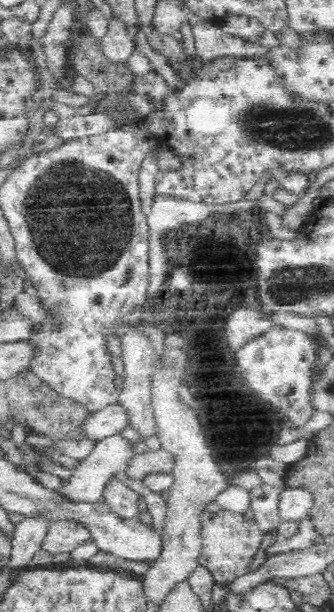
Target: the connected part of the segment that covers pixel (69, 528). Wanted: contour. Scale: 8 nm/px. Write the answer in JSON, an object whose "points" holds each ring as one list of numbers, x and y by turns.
{"points":[[54,520,47,530,42,547,54,555,64,551,71,552,82,543,91,540,91,535,88,526,76,520]]}

